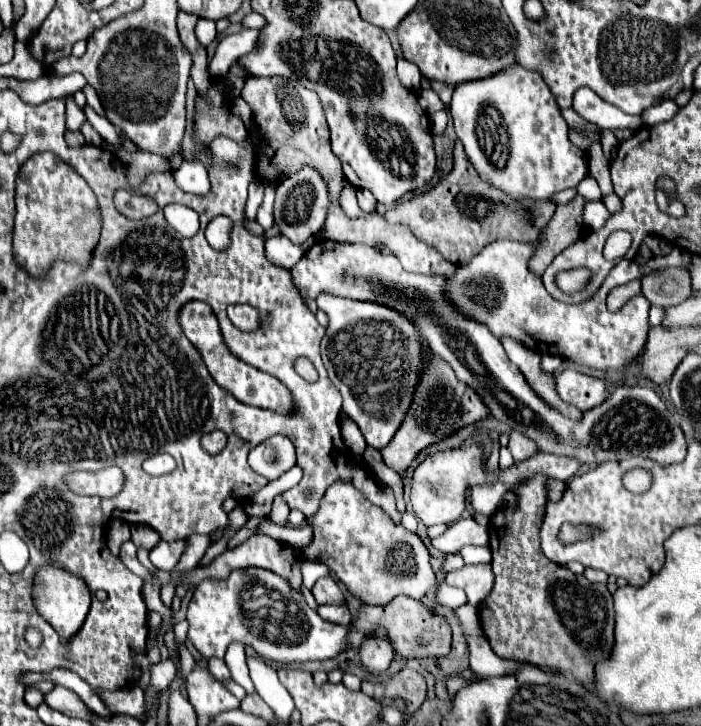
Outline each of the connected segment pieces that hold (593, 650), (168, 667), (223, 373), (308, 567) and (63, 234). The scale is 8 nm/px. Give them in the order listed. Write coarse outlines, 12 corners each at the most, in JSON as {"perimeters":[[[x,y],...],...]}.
{"perimeters":[[[545,475],[489,525],[479,607],[503,659],[589,685],[613,597],[541,549]],[[173,659],[151,665],[151,687],[161,697],[175,678]],[[181,309],[179,323],[215,383],[245,405],[285,413],[289,391],[237,359],[213,309]],[[303,563],[303,585],[313,589],[321,575],[329,575],[323,563]],[[57,155],[15,181],[13,257],[43,279],[93,261],[97,199]]]}

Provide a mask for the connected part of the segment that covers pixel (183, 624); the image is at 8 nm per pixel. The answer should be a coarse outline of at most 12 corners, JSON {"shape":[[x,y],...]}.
{"shape":[[180,621],[173,626],[175,649],[187,639],[188,622]]}

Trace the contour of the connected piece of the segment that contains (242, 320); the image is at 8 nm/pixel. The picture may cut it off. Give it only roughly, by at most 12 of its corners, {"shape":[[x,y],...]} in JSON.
{"shape":[[229,305],[227,315],[241,331],[259,327],[257,309]]}

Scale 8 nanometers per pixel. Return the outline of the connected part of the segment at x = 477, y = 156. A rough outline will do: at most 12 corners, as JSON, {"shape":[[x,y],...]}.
{"shape":[[539,71],[459,83],[469,161],[509,193],[577,187],[587,155]]}

